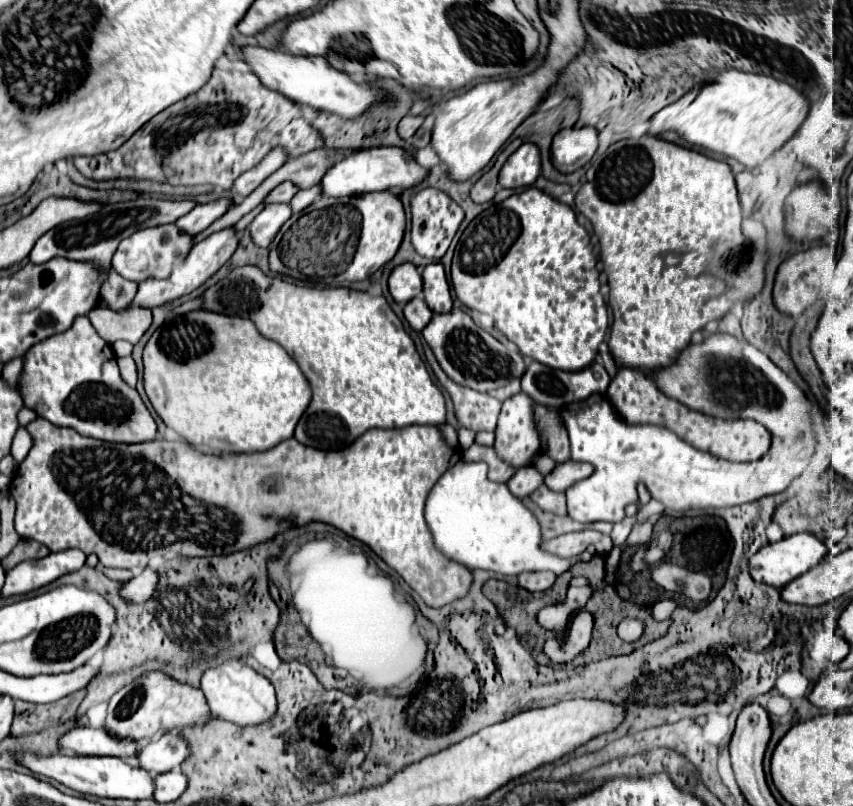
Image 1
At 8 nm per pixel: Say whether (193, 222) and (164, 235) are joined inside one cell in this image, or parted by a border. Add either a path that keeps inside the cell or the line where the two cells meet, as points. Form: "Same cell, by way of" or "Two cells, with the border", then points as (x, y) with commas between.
Two cells, with the border (175, 224), (177, 225), (177, 228), (181, 229), (181, 232), (189, 234), (189, 236), (195, 236)

